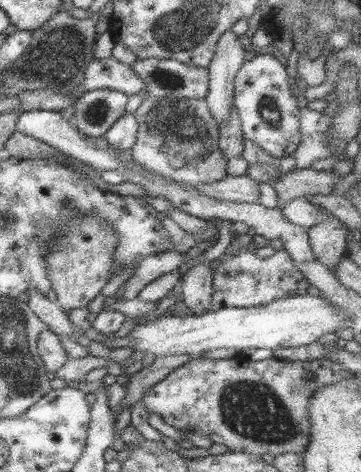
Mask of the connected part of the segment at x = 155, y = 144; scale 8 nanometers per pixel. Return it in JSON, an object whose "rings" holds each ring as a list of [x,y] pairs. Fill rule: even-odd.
{"rings":[[[175,93],[144,96],[133,113],[139,127],[135,143],[129,151],[131,157],[145,169],[185,186],[211,183],[227,175],[227,161],[217,146],[218,125],[211,117],[204,99],[178,96]]]}

